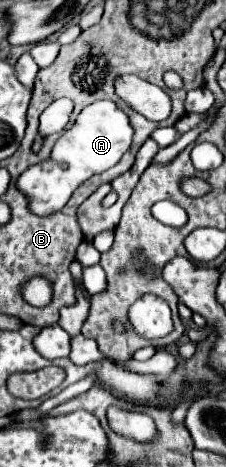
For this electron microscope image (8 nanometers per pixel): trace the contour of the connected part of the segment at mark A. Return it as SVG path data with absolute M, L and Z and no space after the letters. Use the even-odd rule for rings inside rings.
M115 101L91 103L79 113L71 129L65 129L61 133L51 153L51 159L27 169L19 177L17 187L29 197L29 209L35 215L51 215L61 210L67 199L71 197L71 193L83 181L119 163L119 159L131 147L131 143L133 143L133 127L127 113L119 109ZM59 163L67 163L67 167L59 167Z

